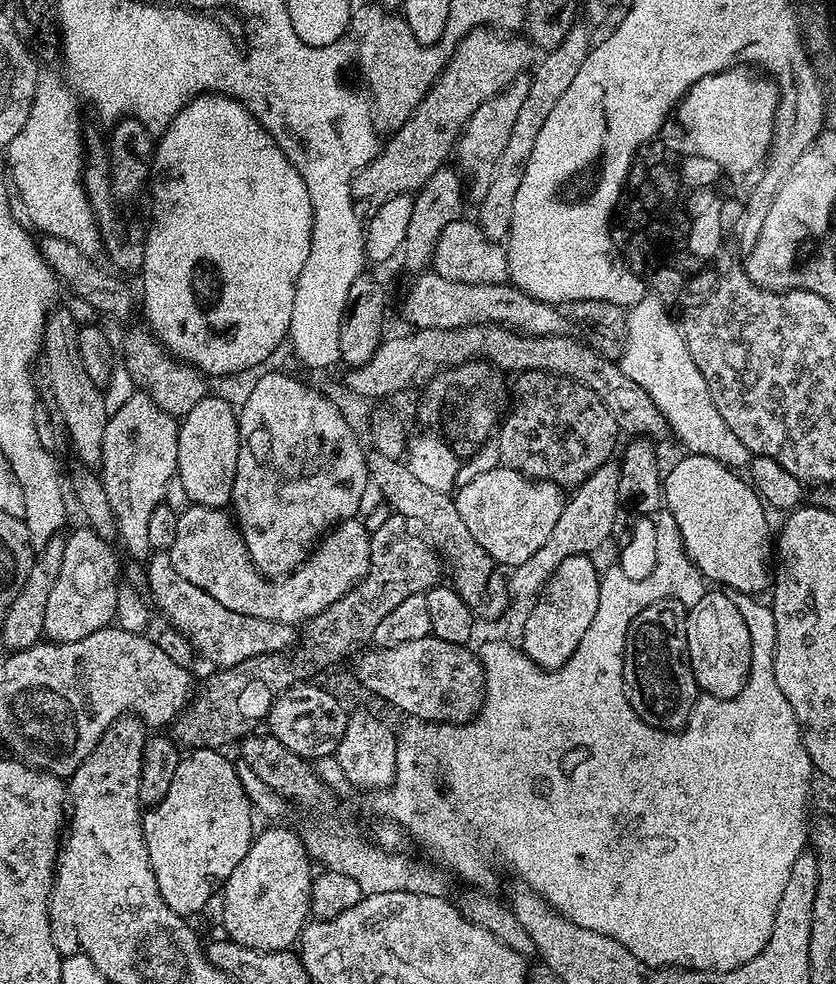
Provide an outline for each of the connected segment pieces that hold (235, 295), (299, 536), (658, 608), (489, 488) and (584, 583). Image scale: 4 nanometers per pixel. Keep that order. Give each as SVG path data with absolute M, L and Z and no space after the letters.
M204 92L200 96L195 96L178 115L170 122L170 126L159 133L158 139L154 144L152 154L152 175L150 177L150 192L152 188L152 225L149 226L148 232L143 237L144 241L144 266L142 269L142 277L144 276L144 316L148 319L147 327L151 329L157 340L176 357L177 360L184 361L185 364L192 364L199 372L203 372L209 378L215 376L232 376L235 372L244 372L247 368L256 368L263 360L268 360L276 352L276 347L280 343L285 343L288 327L290 326L290 318L294 314L294 294L296 293L296 283L298 282L298 274L302 274L302 266L306 266L306 258L310 258L310 238L312 237L312 206L310 204L310 190L306 186L306 182L302 182L302 174L298 174L298 170L294 170L294 166L290 162L290 158L286 158L286 154L278 146L278 142L274 142L274 138L262 127L254 118L254 114L250 114L250 110L242 102L238 102L233 96L224 96L221 92Z
M268 372L256 380L256 385L248 392L244 405L239 405L238 419L240 422L240 453L238 454L238 466L234 474L234 490L232 491L231 507L236 508L234 519L239 527L240 533L244 536L248 556L254 562L254 566L262 575L269 578L288 576L308 559L309 552L314 545L329 530L341 524L344 520L353 519L364 500L364 491L369 491L370 481L368 478L368 462L366 459L366 448L360 445L354 429L348 425L346 417L340 413L340 408L332 400L319 396L312 388L307 388L300 380L287 376L284 372Z
M659 600L639 612L626 634L624 693L642 722L652 728L683 728L698 695L688 657L688 613L676 600Z
M497 466L486 470L486 474L478 474L472 482L459 485L454 499L458 514L470 522L476 541L497 565L508 564L509 569L514 569L534 558L538 546L550 538L550 530L554 530L554 522L558 522L558 514L564 509L566 492L548 480L533 480L512 468Z
M591 555L566 558L540 589L534 600L536 605L524 620L522 651L540 668L561 668L574 650L578 650L578 642L586 638L586 630L590 630L590 622L594 622L594 614L598 614L602 572L596 569L592 559Z

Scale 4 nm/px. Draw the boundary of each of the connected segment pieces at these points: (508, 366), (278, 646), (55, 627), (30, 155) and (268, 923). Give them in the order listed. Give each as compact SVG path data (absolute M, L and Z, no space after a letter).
M475 324L450 330L418 328L409 333L409 336L389 335L381 340L370 362L347 369L345 386L356 396L392 396L411 384L423 385L445 369L472 361L487 361L504 374L553 372L584 384L594 390L606 410L614 414L614 422L621 433L632 432L628 434L636 438L656 438L660 431L665 431L664 416L658 406L654 406L650 394L646 394L638 382L630 382L616 360L608 360L587 343L575 340L572 334L525 336L500 324Z
M156 550L146 560L146 588L152 591L153 605L160 604L164 612L172 619L172 624L183 634L186 640L200 652L217 669L235 666L246 658L267 652L283 652L292 640L291 627L266 622L266 618L250 618L246 614L234 614L234 610L226 610L222 602L214 602L206 590L198 590L194 582L186 582L172 565L167 551Z
M81 526L77 532L67 533L62 570L58 570L54 590L50 590L50 598L46 601L44 636L49 641L57 644L78 642L78 638L86 638L86 634L94 634L94 630L102 630L113 623L122 564L120 568L120 560L112 547L109 541L100 538L87 526Z
M41 79L36 86L34 106L30 106L30 118L26 118L26 126L14 137L6 149L6 160L14 160L18 168L18 186L15 195L20 195L20 204L28 215L28 220L45 236L66 239L73 246L95 257L101 251L100 226L96 223L96 214L92 211L88 195L84 189L84 161L86 152L83 145L68 144L68 132L76 128L76 104L72 101L72 92L64 84L56 80Z
M268 828L257 835L252 841L250 850L238 866L234 866L234 874L228 876L222 889L224 895L224 932L227 939L235 944L246 946L250 950L259 952L283 952L291 949L299 941L304 925L310 920L310 890L314 864L305 841L300 841L296 832L288 828L280 828L275 832Z

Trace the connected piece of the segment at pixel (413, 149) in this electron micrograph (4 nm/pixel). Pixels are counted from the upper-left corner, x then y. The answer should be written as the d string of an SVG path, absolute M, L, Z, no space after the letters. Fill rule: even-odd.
M475 28L470 35L465 36L464 41L456 48L455 55L440 72L440 77L424 95L424 101L414 110L414 114L401 128L391 133L389 140L392 141L389 144L387 141L381 147L380 153L352 179L353 201L368 200L369 209L375 210L378 206L382 206L382 202L390 202L390 198L395 196L415 194L420 191L422 185L430 182L436 171L449 163L448 155L451 152L453 155L460 134L466 122L474 114L474 110L478 110L478 106L482 106L487 100L493 100L499 92L510 87L515 80L521 79L533 67L533 45L527 39L524 40L519 40L516 34L504 35L490 28Z

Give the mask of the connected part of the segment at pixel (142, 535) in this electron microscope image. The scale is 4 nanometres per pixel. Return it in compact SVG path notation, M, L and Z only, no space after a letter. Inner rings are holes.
M137 390L118 411L109 415L106 422L106 434L102 438L102 479L106 498L110 498L110 506L114 510L116 519L120 522L119 539L124 540L126 547L147 553L150 549L150 537L146 529L150 523L150 514L158 505L164 503L166 486L170 478L176 475L178 462L178 434L180 426L177 417L166 414L162 406L158 406L150 397Z

